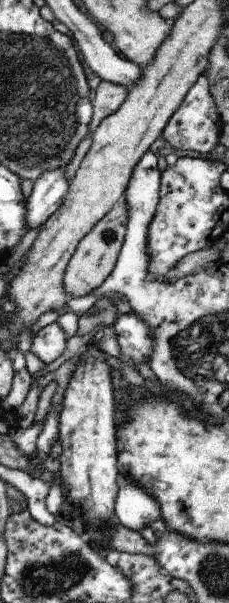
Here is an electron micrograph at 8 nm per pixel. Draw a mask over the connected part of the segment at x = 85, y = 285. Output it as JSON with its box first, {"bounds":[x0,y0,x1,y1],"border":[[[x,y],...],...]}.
{"bounds":[65,201,128,297],"border":[[[120,201],[96,227],[84,237],[65,278],[65,286],[68,297],[83,297],[96,293],[110,279],[116,269],[116,262],[125,240],[126,225],[128,223],[128,205],[126,201]]]}

